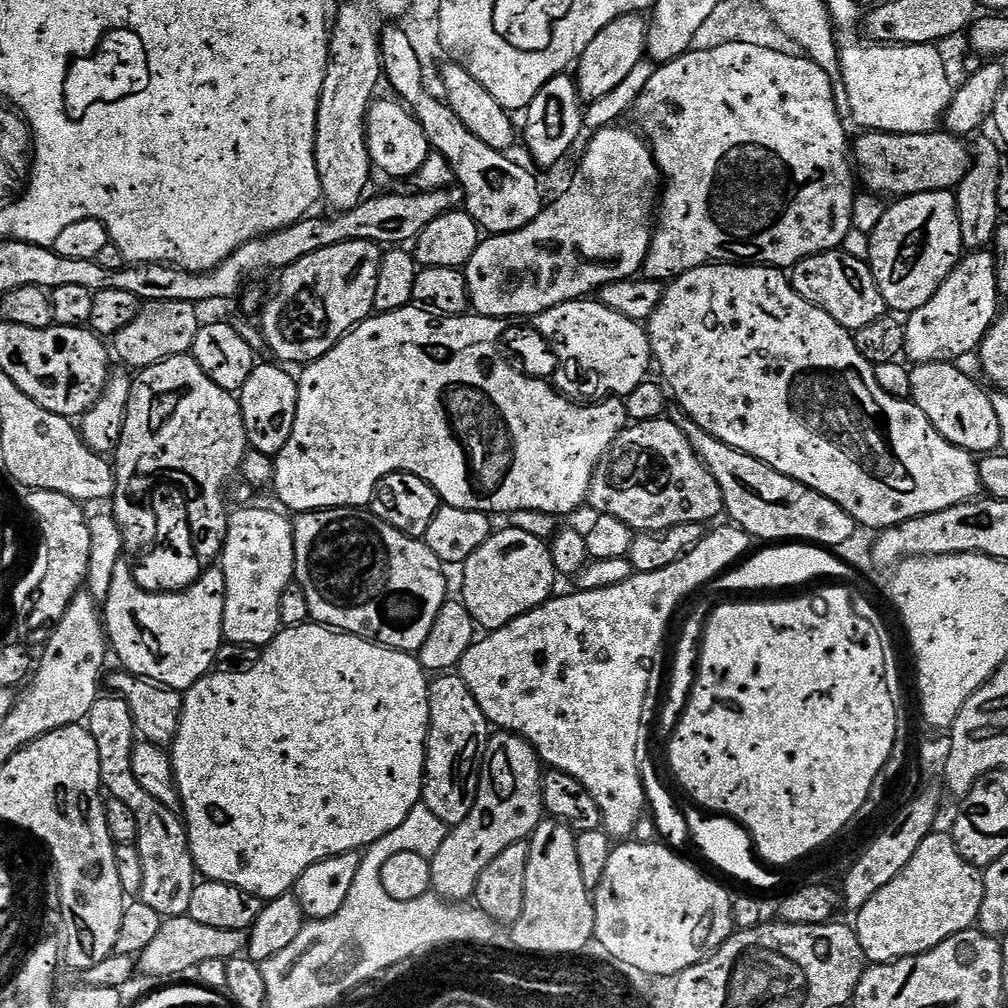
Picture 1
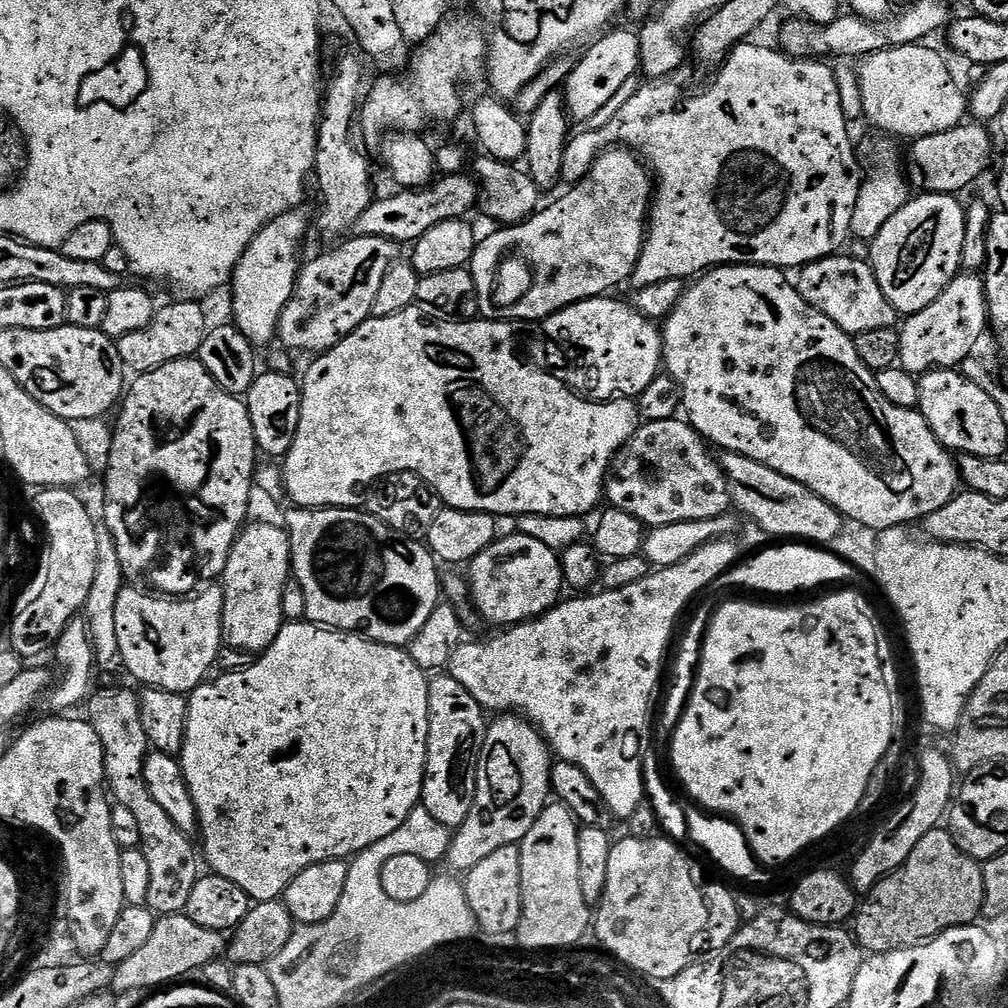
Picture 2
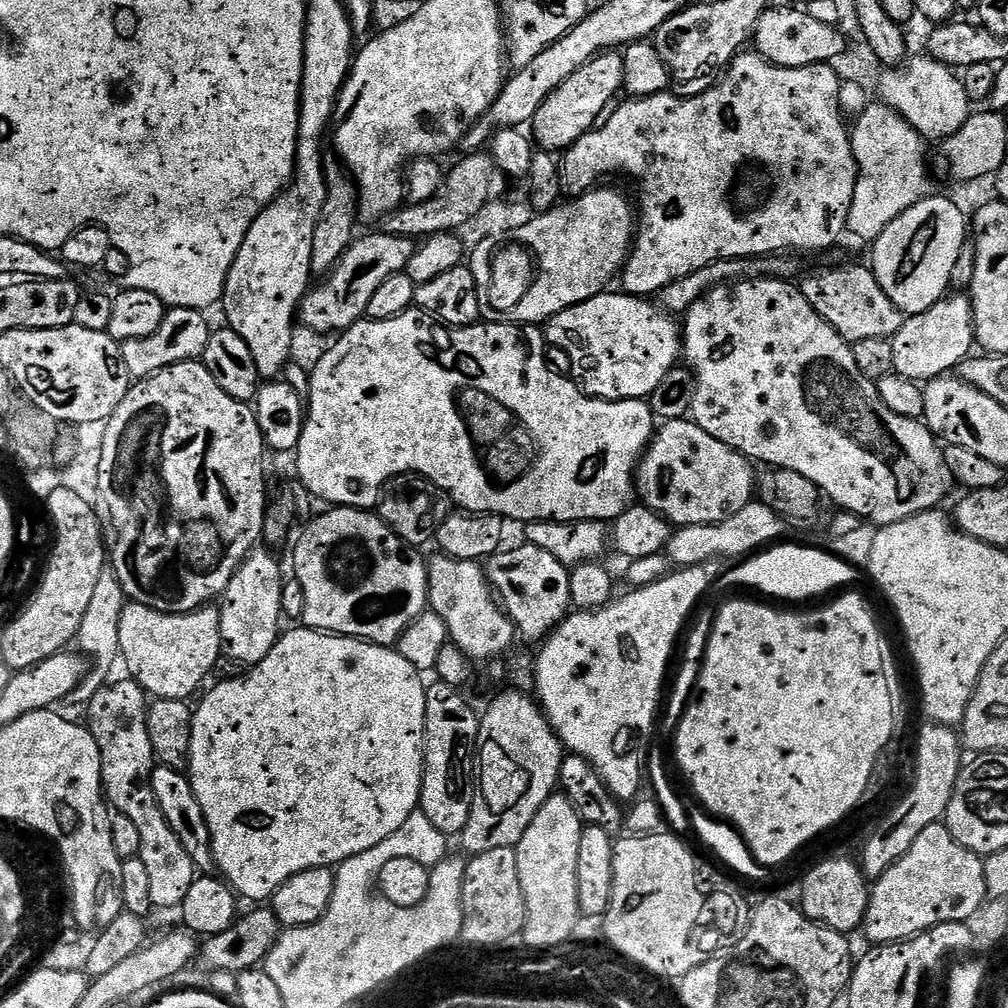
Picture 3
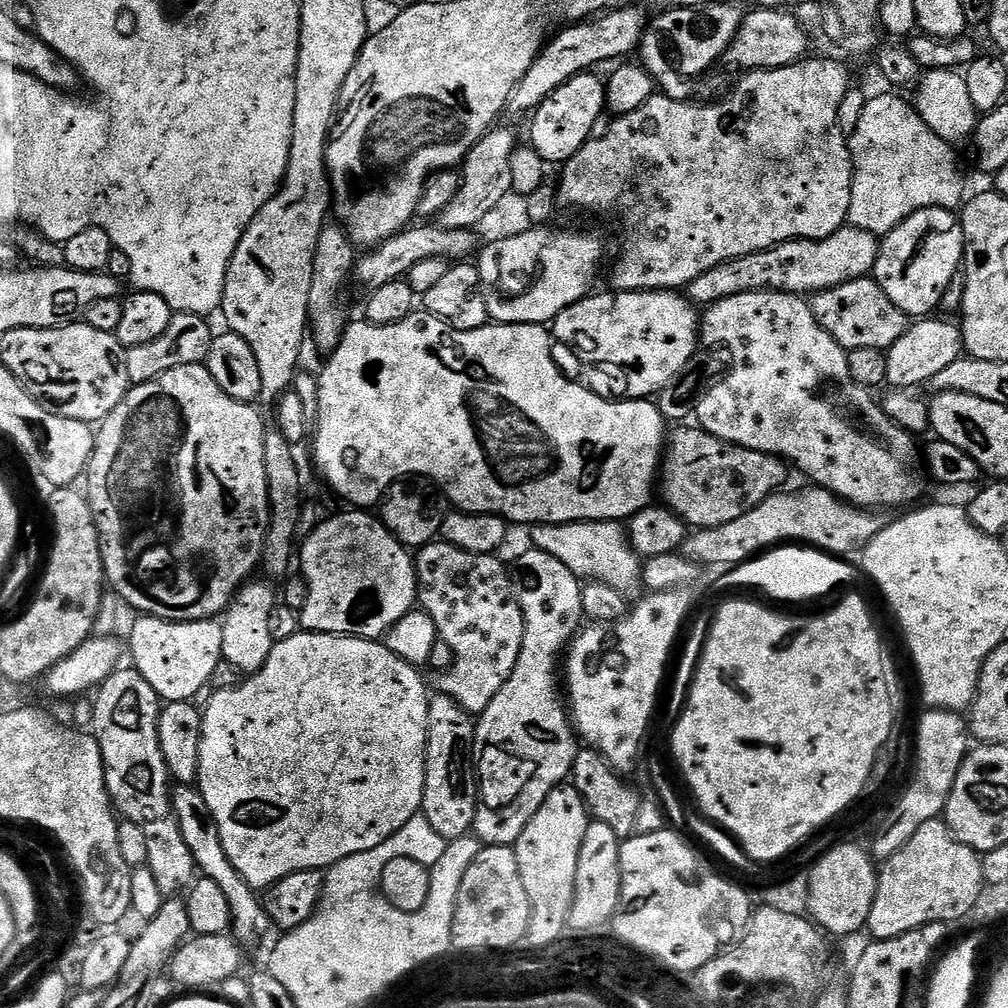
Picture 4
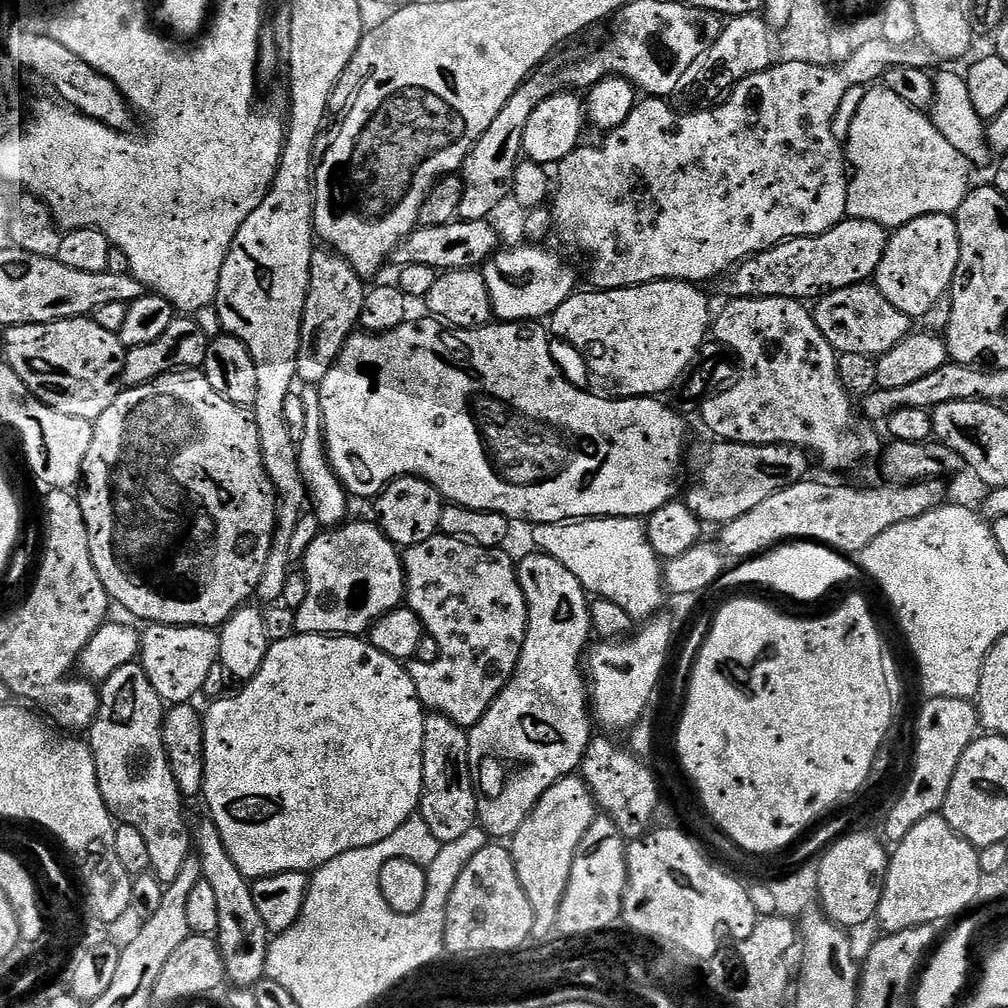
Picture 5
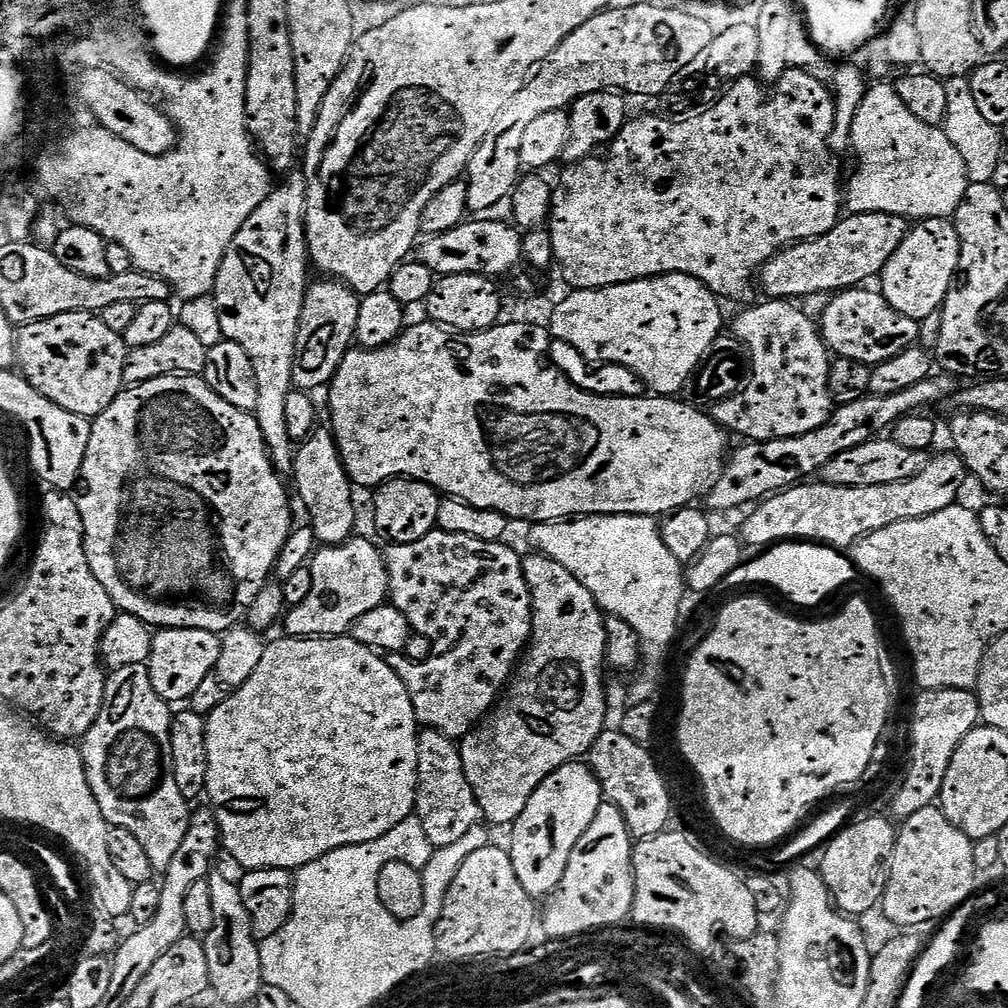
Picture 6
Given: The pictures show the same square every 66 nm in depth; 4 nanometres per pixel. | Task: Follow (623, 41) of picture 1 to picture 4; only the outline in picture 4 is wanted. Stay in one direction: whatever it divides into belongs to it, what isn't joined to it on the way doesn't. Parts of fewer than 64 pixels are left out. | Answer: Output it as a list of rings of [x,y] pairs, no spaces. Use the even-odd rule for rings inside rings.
[[[594,72],[580,73],[569,79],[557,88],[531,115],[529,145],[544,160],[546,164],[555,166],[563,165],[591,139],[592,130],[595,128],[601,114],[605,113],[607,107],[607,85],[605,81],[594,75]]]

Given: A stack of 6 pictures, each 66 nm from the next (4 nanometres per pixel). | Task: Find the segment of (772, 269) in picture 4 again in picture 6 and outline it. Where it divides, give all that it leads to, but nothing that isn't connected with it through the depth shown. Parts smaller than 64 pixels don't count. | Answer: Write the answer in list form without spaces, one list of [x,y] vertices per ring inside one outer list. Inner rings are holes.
[[[888,213],[845,215],[826,234],[813,240],[801,240],[770,258],[759,270],[759,287],[765,297],[795,301],[805,296],[835,294],[863,285],[871,276],[873,279],[883,272],[894,250],[898,250],[908,237],[909,227],[905,217]]]

